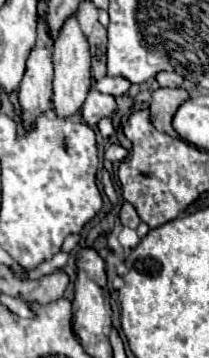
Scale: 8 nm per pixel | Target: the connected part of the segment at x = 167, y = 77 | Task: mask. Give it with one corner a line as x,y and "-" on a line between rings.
162,71
155,78
159,85
164,88
178,88
184,82
184,78
175,72

